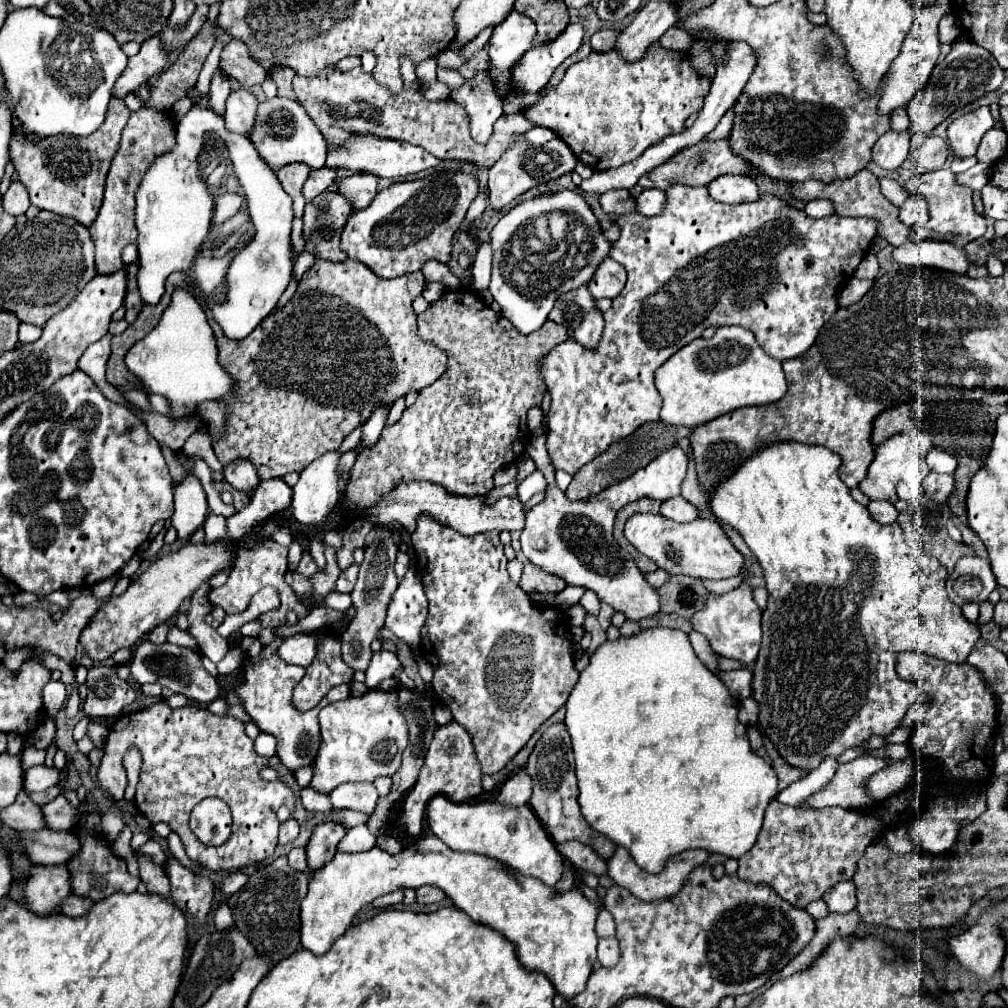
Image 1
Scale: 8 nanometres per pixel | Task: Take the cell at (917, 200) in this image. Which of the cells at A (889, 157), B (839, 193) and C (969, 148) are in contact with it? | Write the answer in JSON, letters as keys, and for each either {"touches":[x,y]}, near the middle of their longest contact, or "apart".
{"A":"apart","B":{"touches":[902,221]},"C":"apart"}

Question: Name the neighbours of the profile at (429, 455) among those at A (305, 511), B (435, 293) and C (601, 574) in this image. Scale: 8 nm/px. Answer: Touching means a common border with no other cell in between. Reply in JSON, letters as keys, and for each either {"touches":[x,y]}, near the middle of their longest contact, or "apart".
{"A":{"touches":[336,504]},"B":{"touches":[438,298]},"C":{"touches":[543,398]}}

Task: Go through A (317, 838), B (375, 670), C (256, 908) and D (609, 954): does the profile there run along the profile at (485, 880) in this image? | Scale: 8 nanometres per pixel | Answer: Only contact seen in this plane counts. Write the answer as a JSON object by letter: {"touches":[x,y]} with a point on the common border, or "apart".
{"A":{"touches":[326,862]},"B":"apart","C":{"touches":[299,912]},"D":{"touches":[596,949]}}

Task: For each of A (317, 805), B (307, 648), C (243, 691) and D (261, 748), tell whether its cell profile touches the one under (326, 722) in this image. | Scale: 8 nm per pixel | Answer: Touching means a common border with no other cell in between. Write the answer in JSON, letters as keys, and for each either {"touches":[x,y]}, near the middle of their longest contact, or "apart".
{"A":{"touches":[318,791]},"B":"apart","C":{"touches":[319,724]},"D":"apart"}

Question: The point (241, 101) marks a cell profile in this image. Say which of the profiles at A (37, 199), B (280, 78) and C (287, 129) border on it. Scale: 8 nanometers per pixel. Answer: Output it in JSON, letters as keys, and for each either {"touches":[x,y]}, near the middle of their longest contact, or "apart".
{"A":"apart","B":"apart","C":{"touches":[255,117]}}

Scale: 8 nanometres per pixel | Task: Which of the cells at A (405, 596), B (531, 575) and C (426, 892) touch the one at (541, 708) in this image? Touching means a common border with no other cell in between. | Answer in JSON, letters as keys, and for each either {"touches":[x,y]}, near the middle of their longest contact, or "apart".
{"A":{"touches":[427,604]},"B":{"touches":[522,589]},"C":"apart"}

